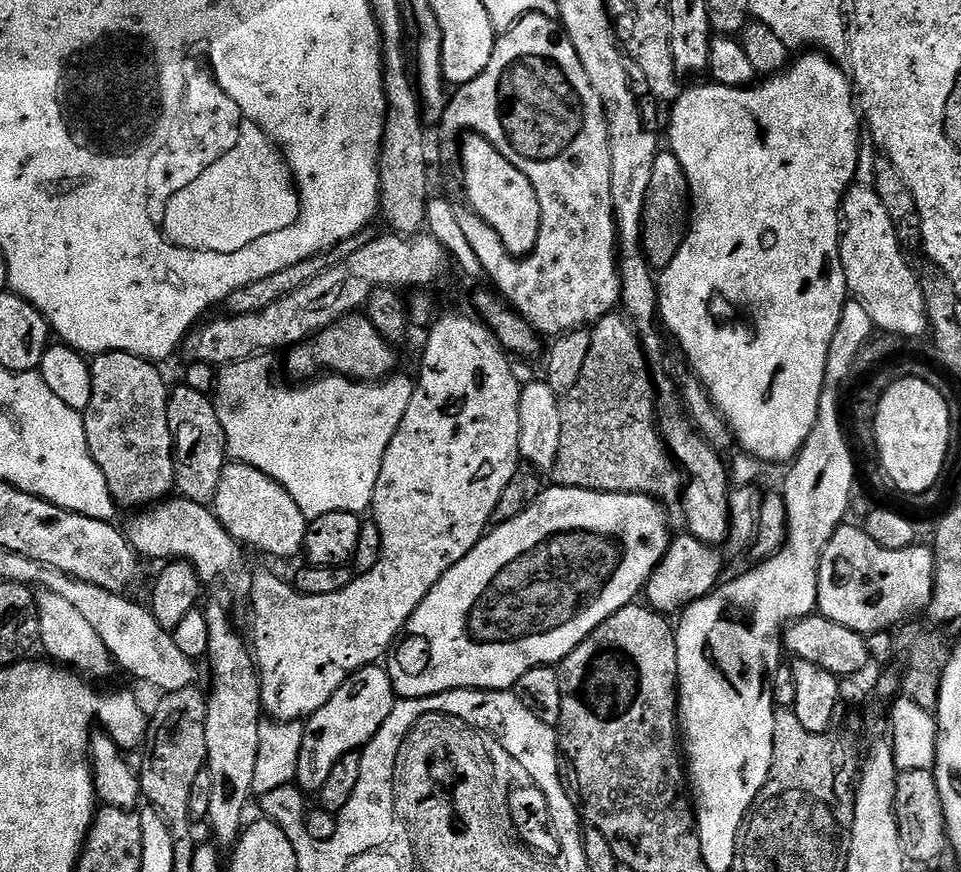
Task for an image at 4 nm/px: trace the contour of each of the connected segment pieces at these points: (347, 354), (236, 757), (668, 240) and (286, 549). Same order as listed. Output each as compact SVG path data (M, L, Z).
M366 315L343 316L338 323L315 333L312 339L297 344L287 353L288 372L292 376L300 376L296 378L316 378L321 374L335 373L357 382L380 382L397 371L395 350Z
M212 604L206 608L204 617L206 626L210 626L206 664L212 667L212 692L207 693L206 767L214 778L210 814L206 824L207 827L212 827L211 839L221 849L231 849L246 827L244 811L248 808L248 799L253 799L254 796L252 783L254 765L258 762L258 730L262 723L260 676L256 672L256 662L249 641L245 637L243 640L236 633L227 610L220 604Z
M671 150L661 151L654 162L654 175L650 177L650 190L644 207L644 254L653 269L663 270L674 260L686 235L690 193L682 162Z
M235 462L225 463L222 478L218 482L214 511L216 517L220 519L220 525L241 545L249 544L250 547L257 548L258 551L265 552L268 556L277 556L280 560L286 559L287 556L299 557L301 555L310 521L302 514L302 510L298 510L298 502L294 502L294 498L290 498L290 494L286 494L286 490L278 486L274 478L262 474L262 470L254 470L254 466Z

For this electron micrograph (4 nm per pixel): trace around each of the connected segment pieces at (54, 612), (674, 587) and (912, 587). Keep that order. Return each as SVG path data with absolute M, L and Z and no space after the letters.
M39 589L35 593L36 609L39 612L39 645L53 663L75 668L81 675L101 682L116 672L115 661L102 638L92 629L90 622L66 598L53 591Z
M683 535L671 541L668 555L656 567L646 585L647 607L661 614L673 614L676 611L679 613L692 601L708 595L722 580L720 571L724 568L724 560L716 553L719 551L711 544L704 544L694 535Z
M851 522L840 525L840 529L830 538L820 563L818 574L819 615L830 618L830 622L838 622L838 626L846 626L855 632L871 634L895 629L895 624L903 622L907 616L915 612L923 613L932 601L932 591L936 585L936 557L933 549L913 546L906 550L886 550L870 538L863 527L856 528Z

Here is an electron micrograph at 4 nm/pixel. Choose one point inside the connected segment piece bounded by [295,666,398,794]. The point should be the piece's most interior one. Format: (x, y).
(346, 724)

